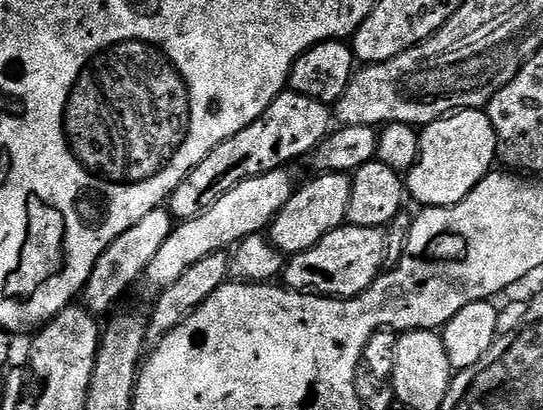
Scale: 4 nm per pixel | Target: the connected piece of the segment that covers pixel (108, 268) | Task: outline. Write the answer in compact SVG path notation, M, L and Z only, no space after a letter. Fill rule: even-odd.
M160 206L151 213L147 213L147 217L143 217L143 221L139 221L131 229L127 229L127 233L115 237L115 241L111 241L111 245L99 257L99 261L95 261L95 269L91 269L91 277L85 283L83 292L84 306L98 317L108 316L114 310L112 307L136 283L142 282L147 265L151 265L151 260L155 258L155 253L159 253L163 241L167 241L167 237L171 237L174 226L175 220L172 214L164 206Z

